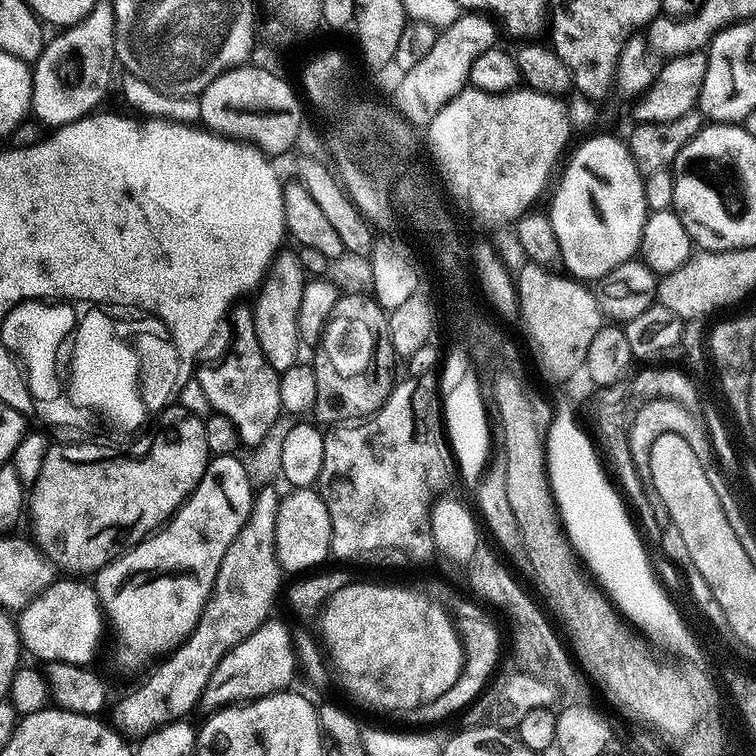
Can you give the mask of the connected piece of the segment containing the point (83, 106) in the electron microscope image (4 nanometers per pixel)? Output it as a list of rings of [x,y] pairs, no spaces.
[[[95,4],[90,10],[90,14],[86,18],[82,18],[82,22],[72,25],[70,28],[57,31],[57,36],[45,43],[42,54],[34,62],[34,67],[31,69],[32,73],[32,107],[30,109],[31,115],[43,125],[52,124],[51,126],[59,126],[61,124],[69,124],[75,120],[81,120],[83,116],[95,113],[101,107],[100,104],[104,100],[104,95],[108,92],[108,87],[112,84],[112,64],[117,63],[116,59],[116,19],[114,18],[114,6],[108,8],[108,4]]]

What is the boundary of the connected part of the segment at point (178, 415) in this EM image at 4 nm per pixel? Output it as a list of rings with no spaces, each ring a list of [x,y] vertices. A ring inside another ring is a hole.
[[[179,406],[165,408],[155,419],[160,424],[158,436],[147,440],[143,434],[137,435],[129,448],[111,448],[108,444],[89,442],[53,443],[49,447],[38,478],[31,481],[26,512],[29,517],[32,515],[31,539],[61,573],[99,572],[121,552],[142,543],[153,532],[165,527],[198,486],[210,459],[204,420]],[[164,428],[170,428],[170,436],[180,440],[166,440],[168,436],[164,436]]]

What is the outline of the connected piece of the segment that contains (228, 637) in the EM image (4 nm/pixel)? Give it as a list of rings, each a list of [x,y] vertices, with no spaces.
[[[264,488],[255,493],[252,509],[234,542],[226,550],[226,558],[222,558],[222,566],[218,566],[216,581],[212,587],[212,595],[208,597],[206,606],[193,630],[180,647],[169,652],[167,657],[159,661],[160,668],[153,667],[144,684],[140,684],[129,696],[124,696],[116,705],[113,703],[111,727],[125,738],[143,738],[151,732],[157,732],[164,724],[173,720],[185,719],[188,711],[199,705],[202,694],[206,690],[206,682],[210,682],[210,674],[214,674],[214,666],[238,642],[250,638],[254,630],[258,630],[265,620],[273,615],[272,607],[276,604],[276,595],[281,595],[280,576],[282,569],[276,557],[274,542],[274,526],[280,505],[280,496],[272,488]]]

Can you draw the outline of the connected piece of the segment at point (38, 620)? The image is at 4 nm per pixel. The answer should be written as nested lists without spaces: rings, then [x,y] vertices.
[[[57,578],[45,592],[38,594],[18,613],[18,631],[23,651],[37,656],[40,662],[60,660],[64,664],[91,665],[92,655],[100,642],[100,631],[106,628],[102,619],[100,599],[96,597],[96,589],[91,583],[83,584],[80,578]]]

